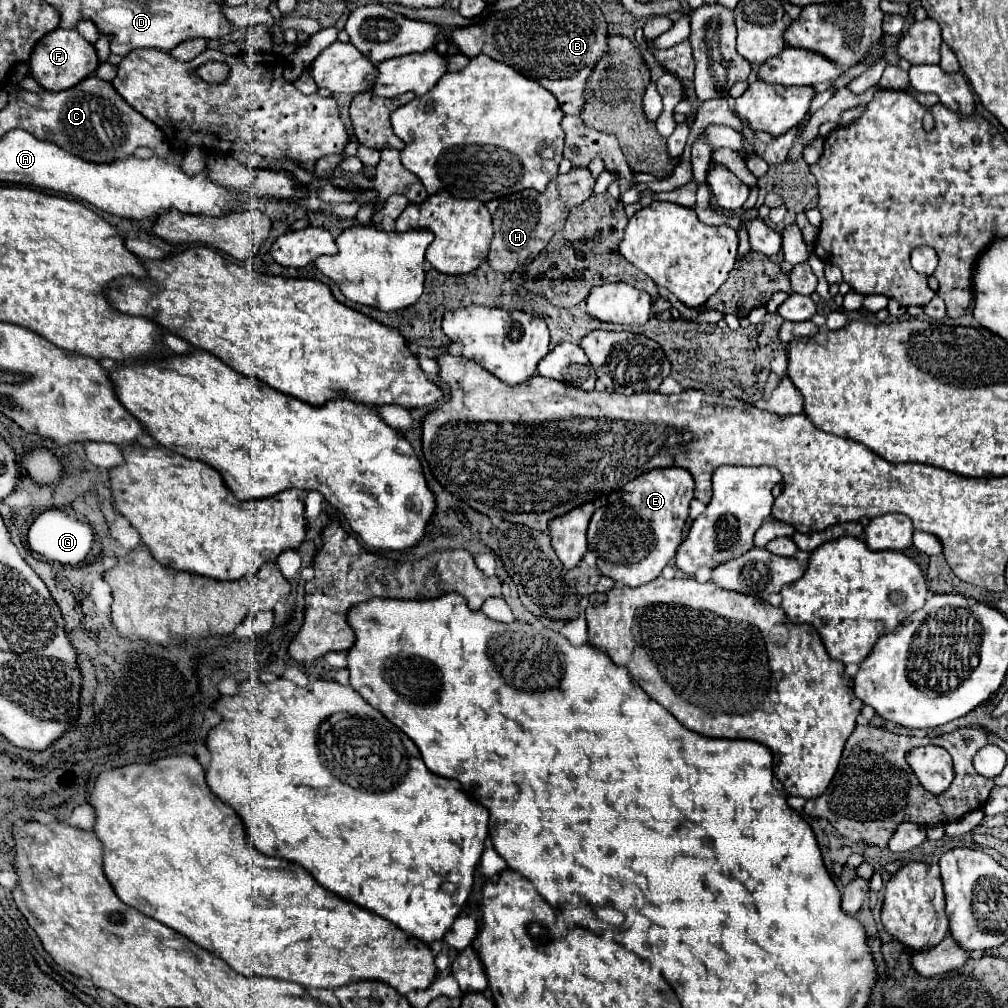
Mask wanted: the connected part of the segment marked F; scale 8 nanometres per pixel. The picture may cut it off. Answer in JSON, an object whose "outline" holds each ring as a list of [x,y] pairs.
{"outline":[[[56,29],[42,37],[42,41],[34,47],[30,57],[30,71],[32,77],[48,91],[64,91],[68,87],[78,85],[78,81],[84,81],[90,77],[98,67],[98,55],[92,43],[88,43],[76,29],[64,31]]]}

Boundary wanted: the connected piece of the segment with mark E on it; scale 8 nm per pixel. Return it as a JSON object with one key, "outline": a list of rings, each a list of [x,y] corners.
{"outline":[[[664,467],[656,471],[652,469],[636,477],[628,485],[624,485],[624,489],[610,495],[608,503],[594,511],[588,527],[588,549],[598,557],[596,565],[602,571],[602,575],[626,587],[640,587],[660,577],[664,565],[674,559],[676,549],[682,543],[682,529],[686,525],[692,499],[694,499],[694,479],[682,467]]]}

